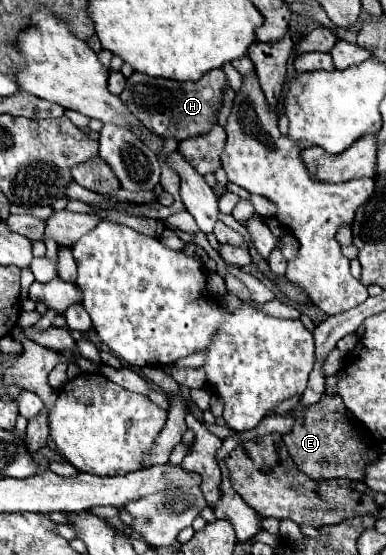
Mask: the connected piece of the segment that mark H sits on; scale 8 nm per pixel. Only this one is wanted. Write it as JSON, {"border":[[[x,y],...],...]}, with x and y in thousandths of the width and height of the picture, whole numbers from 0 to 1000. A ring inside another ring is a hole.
{"border":[[[573,123],[531,130],[510,148],[459,148],[427,141],[391,141],[365,130],[345,130],[329,141],[329,155],[313,166],[313,180],[329,195],[365,216],[376,231],[417,249],[484,252],[490,245],[531,241],[557,220],[562,202],[578,184],[578,159],[588,155],[588,137]],[[438,213],[438,231],[433,231]]]}

